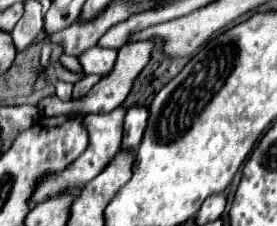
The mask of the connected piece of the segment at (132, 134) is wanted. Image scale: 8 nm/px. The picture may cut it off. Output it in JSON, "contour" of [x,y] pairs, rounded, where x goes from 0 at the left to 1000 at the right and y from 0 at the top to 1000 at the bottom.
{"contour":[[[477,469],[462,487],[448,540],[440,655],[484,655],[505,637],[513,593],[527,575],[527,540],[534,540],[534,469]]]}

